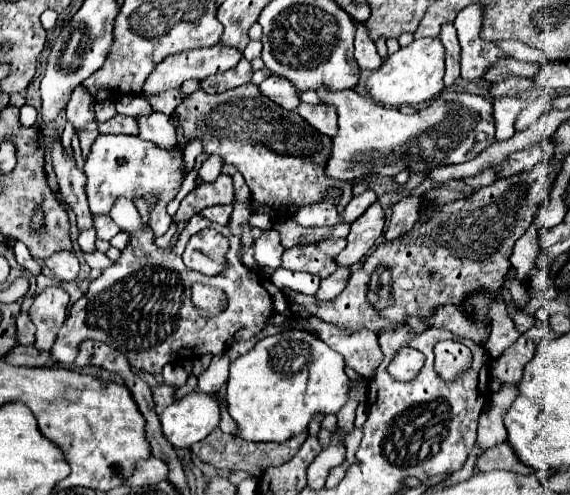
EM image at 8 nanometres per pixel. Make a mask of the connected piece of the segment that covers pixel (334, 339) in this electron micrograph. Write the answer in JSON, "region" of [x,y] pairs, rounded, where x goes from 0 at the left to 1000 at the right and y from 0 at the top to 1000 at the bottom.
{"region":[[[549,636],[539,644],[521,640],[525,665],[535,665],[539,657],[553,665],[581,705],[602,717],[607,739],[633,754],[640,766],[654,762],[661,737],[672,725],[658,673],[651,673],[647,665],[633,665],[630,673],[602,673],[602,665],[588,665],[588,657],[574,657],[574,648],[560,648]]]}

